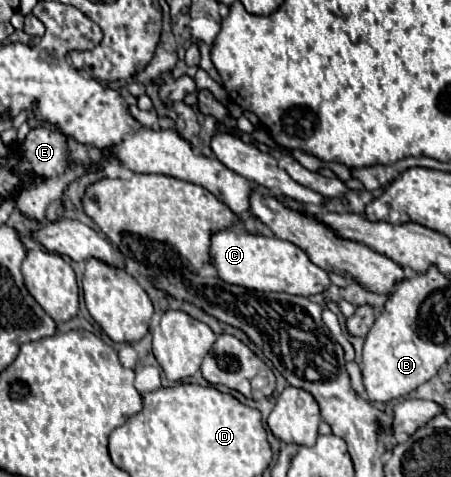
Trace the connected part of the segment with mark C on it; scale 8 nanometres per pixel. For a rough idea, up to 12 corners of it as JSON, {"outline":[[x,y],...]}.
{"outline":[[241,228],[211,234],[229,284],[313,296],[331,284],[295,244]]}

